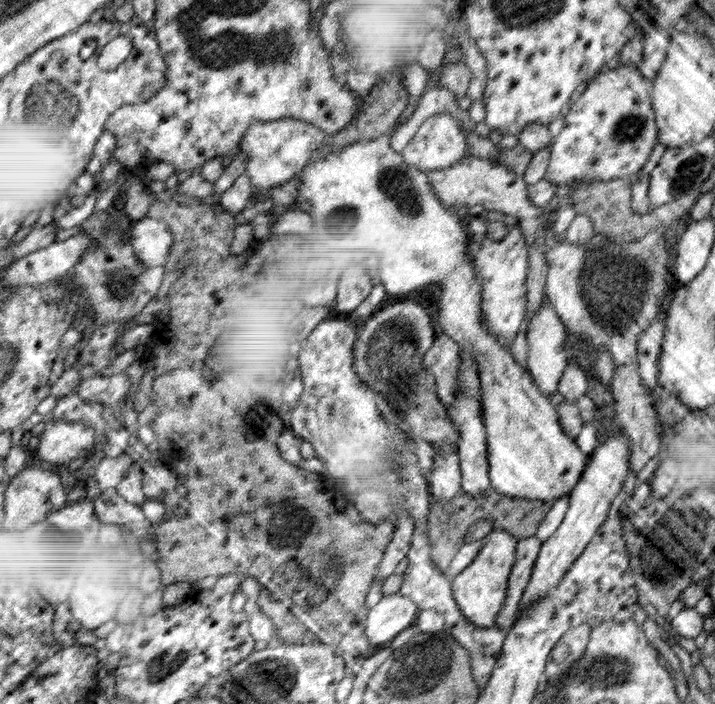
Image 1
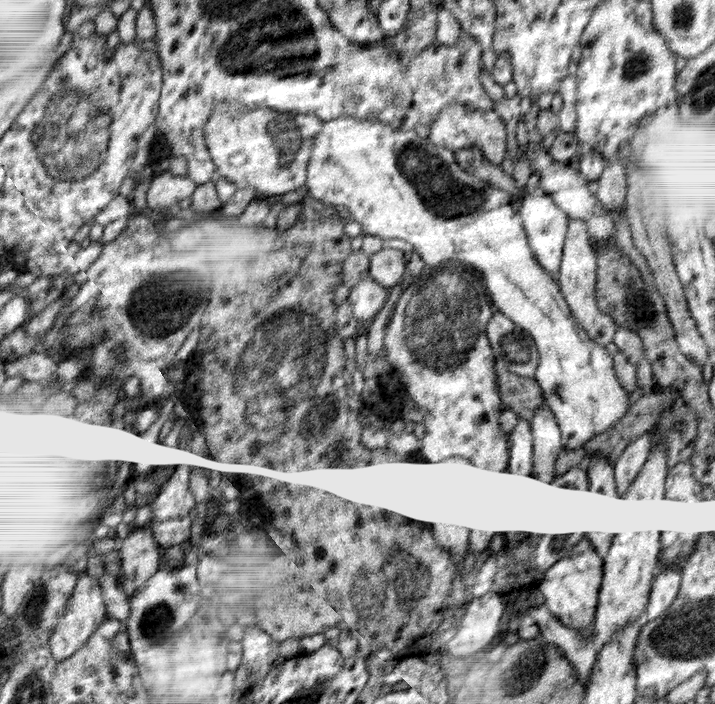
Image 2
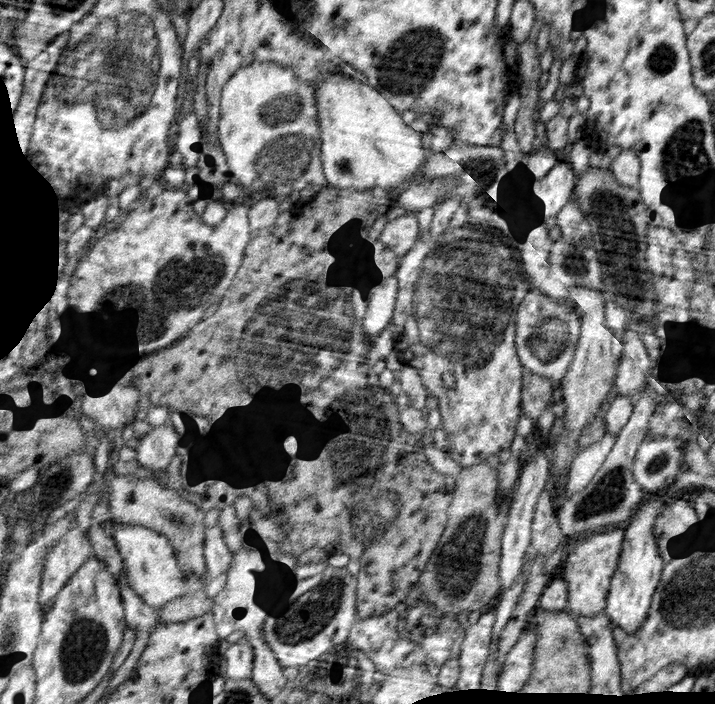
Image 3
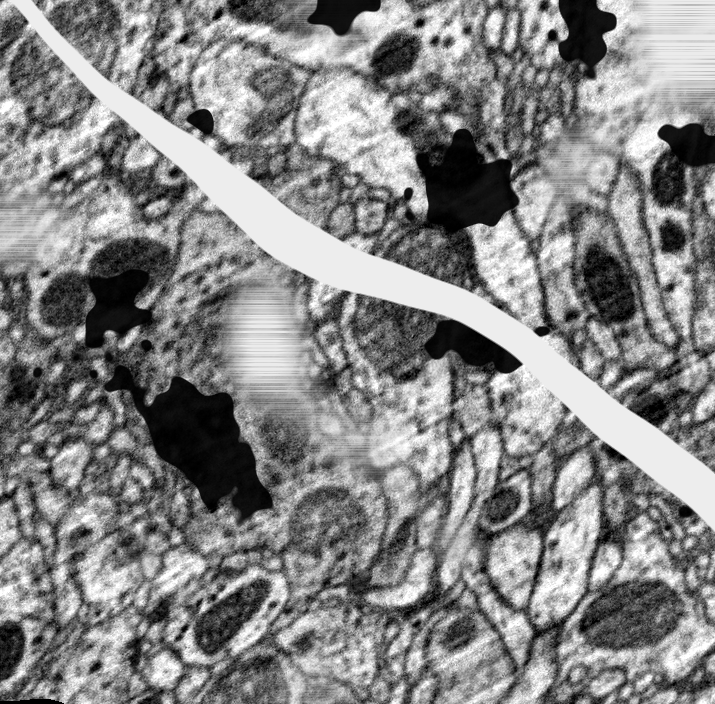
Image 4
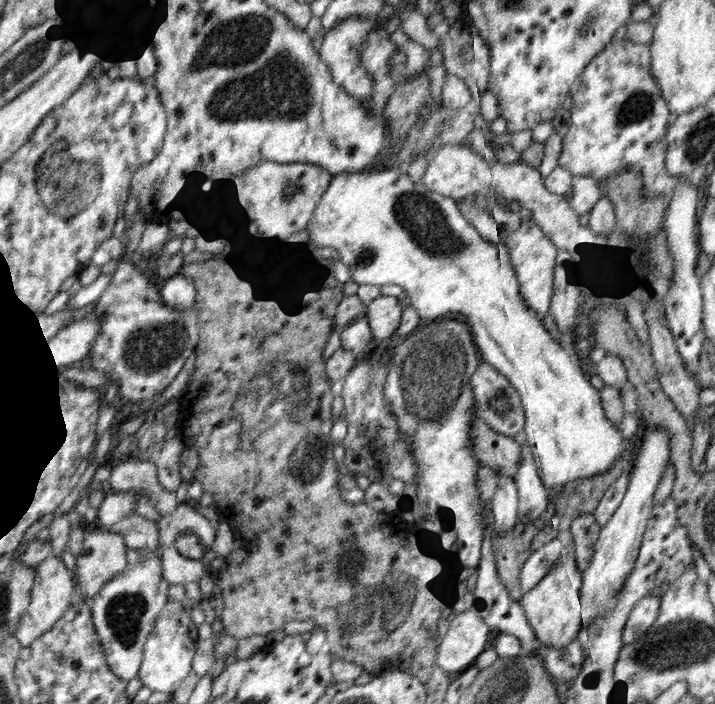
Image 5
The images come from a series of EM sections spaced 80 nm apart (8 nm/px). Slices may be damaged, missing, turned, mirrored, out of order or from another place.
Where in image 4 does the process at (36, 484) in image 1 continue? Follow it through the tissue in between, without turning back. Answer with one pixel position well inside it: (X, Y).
(68, 470)

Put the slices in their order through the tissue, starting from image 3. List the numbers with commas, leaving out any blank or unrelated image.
3, 4, 2, 5, 1

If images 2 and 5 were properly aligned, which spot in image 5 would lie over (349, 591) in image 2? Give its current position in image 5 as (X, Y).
(333, 606)

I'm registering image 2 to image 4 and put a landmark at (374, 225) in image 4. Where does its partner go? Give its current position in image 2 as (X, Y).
(391, 272)

